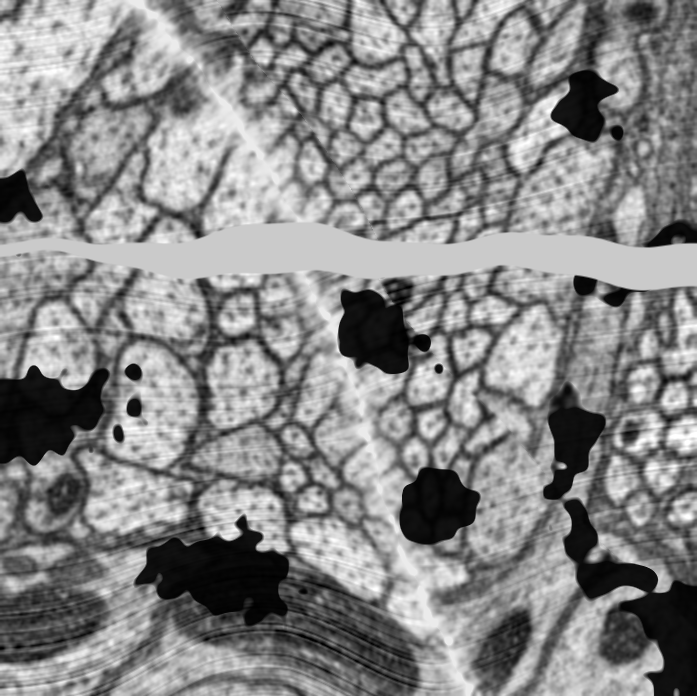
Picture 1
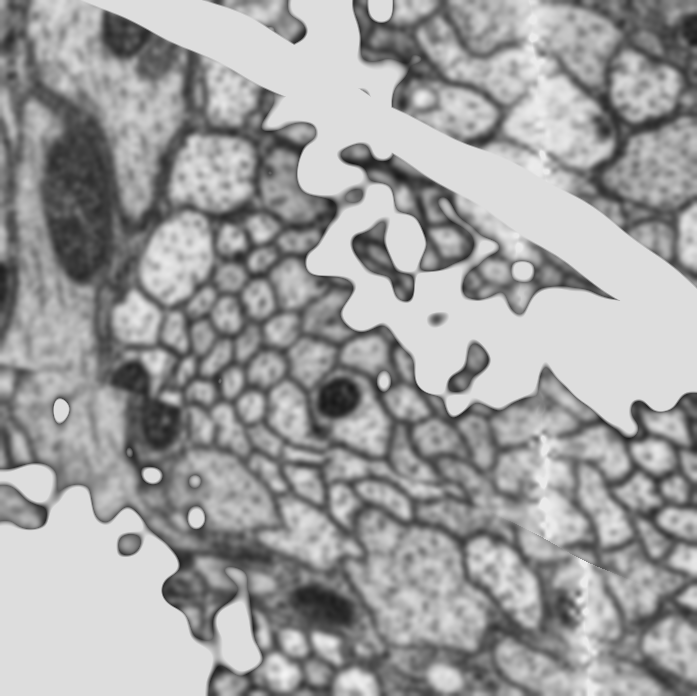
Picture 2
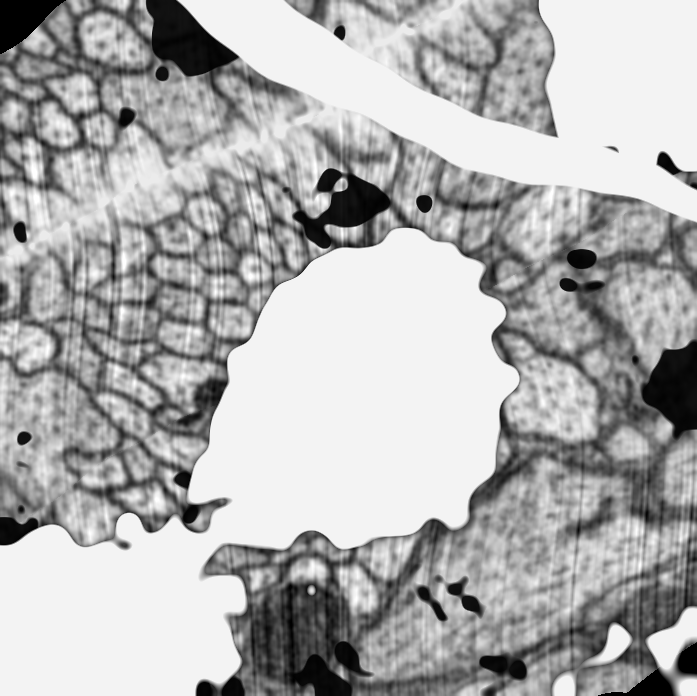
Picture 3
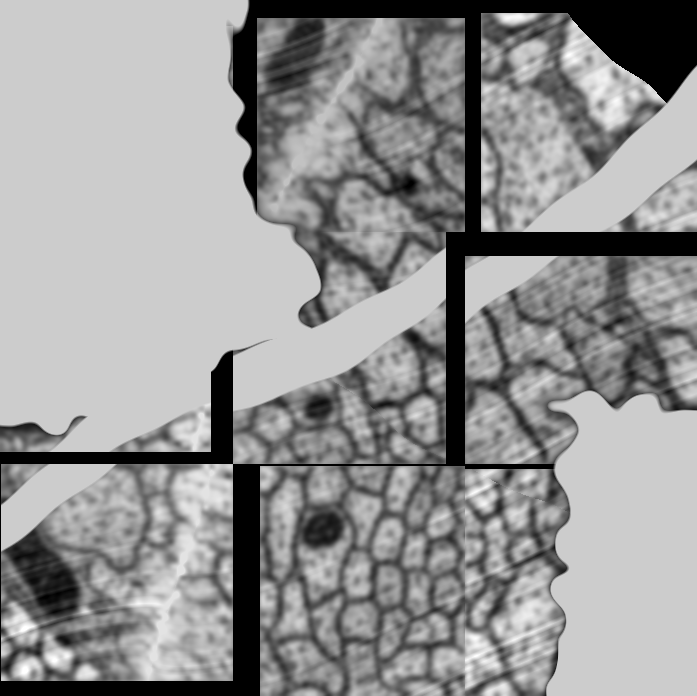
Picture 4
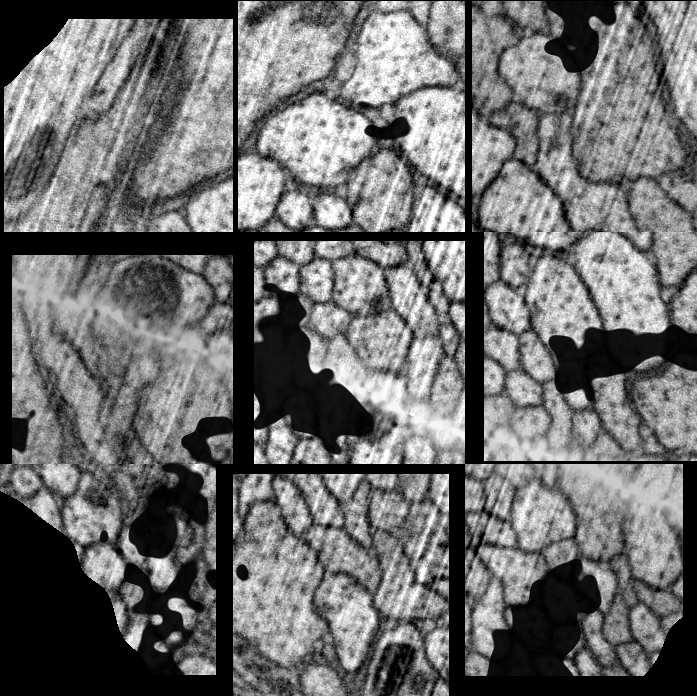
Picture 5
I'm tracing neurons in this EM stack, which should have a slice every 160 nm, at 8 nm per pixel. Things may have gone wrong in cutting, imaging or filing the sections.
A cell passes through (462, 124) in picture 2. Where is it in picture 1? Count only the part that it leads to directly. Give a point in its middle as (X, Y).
(170, 304)

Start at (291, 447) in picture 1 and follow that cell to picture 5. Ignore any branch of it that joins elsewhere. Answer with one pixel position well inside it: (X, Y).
(371, 247)

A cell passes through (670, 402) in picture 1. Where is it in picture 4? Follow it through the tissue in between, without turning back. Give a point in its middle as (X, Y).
(27, 669)

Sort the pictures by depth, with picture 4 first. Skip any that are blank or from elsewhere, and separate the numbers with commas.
4, 3, 5, 2, 1

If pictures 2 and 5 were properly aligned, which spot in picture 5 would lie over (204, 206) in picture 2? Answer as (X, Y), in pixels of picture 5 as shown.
(289, 150)

